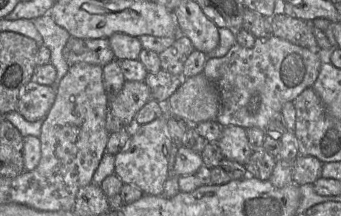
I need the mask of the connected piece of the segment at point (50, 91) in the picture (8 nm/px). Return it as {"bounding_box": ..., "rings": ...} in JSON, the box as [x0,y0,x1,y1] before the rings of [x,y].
{"bounding_box":[17,81,56,122],"rings":[[[31,81],[20,92],[17,111],[27,121],[35,122],[49,113],[56,95],[56,89],[53,86]]]}

